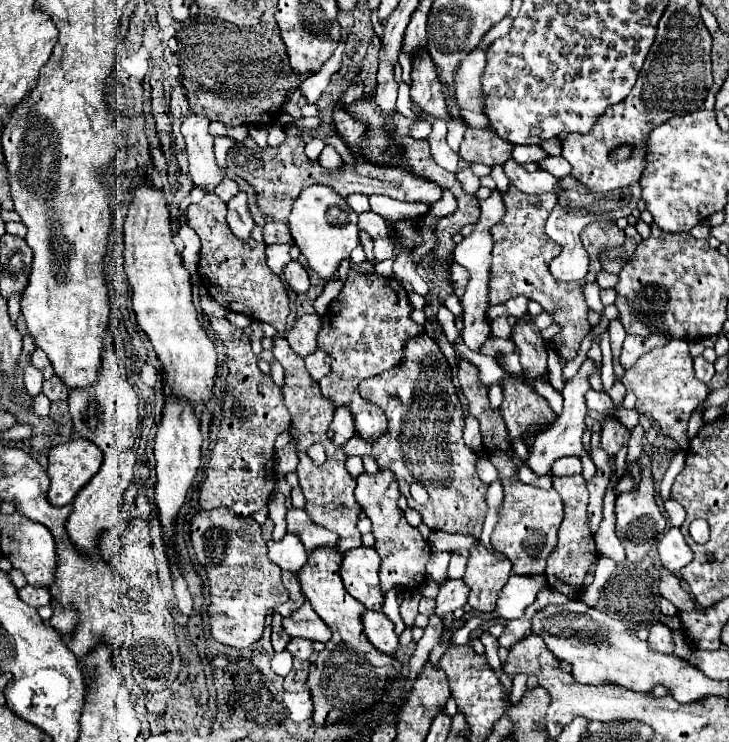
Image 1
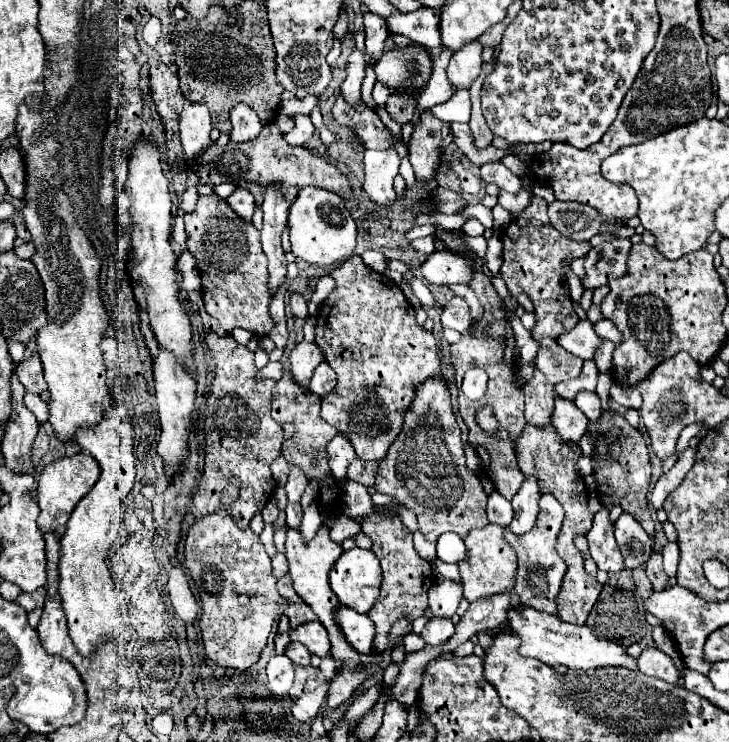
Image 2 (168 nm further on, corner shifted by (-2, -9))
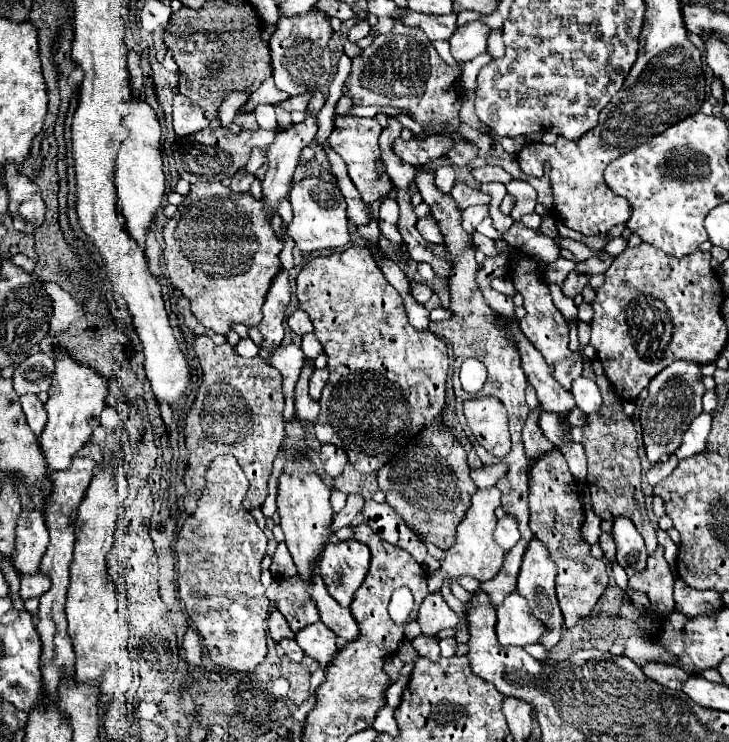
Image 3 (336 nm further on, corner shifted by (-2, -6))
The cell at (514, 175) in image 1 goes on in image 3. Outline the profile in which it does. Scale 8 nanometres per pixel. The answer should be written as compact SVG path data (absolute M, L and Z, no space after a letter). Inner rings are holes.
M486 165L486 167L480 167L476 171L472 171L474 179L480 181L480 183L490 183L490 181L498 181L498 183L510 183L512 181L512 175L508 171L504 171L502 167L492 167L492 165Z

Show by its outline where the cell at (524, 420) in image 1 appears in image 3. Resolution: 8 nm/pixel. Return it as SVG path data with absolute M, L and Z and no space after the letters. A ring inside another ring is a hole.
M558 449L542 453L530 465L528 471L530 485L530 529L544 541L558 563L558 581L556 595L564 615L564 627L574 627L580 619L588 617L600 595L608 585L608 569L604 561L598 561L590 555L590 547L580 539L580 525L584 521L584 505L580 499L578 485L566 465L566 459Z

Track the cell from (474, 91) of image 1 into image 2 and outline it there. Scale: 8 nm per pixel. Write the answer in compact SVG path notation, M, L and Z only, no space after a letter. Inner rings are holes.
M476 40L464 44L458 52L454 52L446 70L454 88L470 88L472 80L480 74L482 68L480 56L482 56L482 44Z

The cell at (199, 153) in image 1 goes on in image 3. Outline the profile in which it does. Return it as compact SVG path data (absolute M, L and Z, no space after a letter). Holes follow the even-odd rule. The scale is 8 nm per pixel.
M176 95L174 101L174 131L180 135L180 137L188 137L192 133L198 133L202 129L208 127L208 119L204 117L204 109L200 105L194 105L188 97L184 95Z

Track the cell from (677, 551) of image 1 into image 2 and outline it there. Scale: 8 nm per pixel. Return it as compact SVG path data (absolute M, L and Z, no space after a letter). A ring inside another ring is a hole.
M668 542L662 548L662 556L664 556L664 570L670 578L676 576L676 568L678 568L678 560L680 560L680 552L678 552L678 544L676 542Z

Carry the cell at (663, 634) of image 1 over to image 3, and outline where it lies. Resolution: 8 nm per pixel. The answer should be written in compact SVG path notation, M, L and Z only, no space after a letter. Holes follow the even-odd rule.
M658 661L646 663L642 667L642 671L646 673L646 677L650 677L656 683L660 683L664 687L670 687L670 689L682 689L684 681L690 676L678 665L668 665L668 663L658 663Z

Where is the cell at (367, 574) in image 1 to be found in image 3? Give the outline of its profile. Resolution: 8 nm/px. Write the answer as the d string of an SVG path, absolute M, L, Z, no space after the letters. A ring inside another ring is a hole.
M334 541L326 547L320 561L320 575L328 593L348 607L370 569L370 549L356 541Z

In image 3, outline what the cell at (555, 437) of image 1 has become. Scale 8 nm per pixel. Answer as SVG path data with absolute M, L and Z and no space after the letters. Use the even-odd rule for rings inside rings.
M506 513L502 519L498 519L498 525L494 529L494 539L502 549L512 549L520 541L520 529L518 529L518 519L512 513Z

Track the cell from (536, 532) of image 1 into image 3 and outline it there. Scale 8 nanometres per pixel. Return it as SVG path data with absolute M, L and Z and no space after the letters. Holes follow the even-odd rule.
M532 537L526 545L520 575L518 575L518 593L522 597L526 597L526 601L530 603L532 613L550 629L550 633L546 633L546 637L542 639L544 649L550 651L560 641L564 617L562 617L562 611L560 611L558 599L556 599L556 563L550 557L550 551L546 549L546 545L538 537Z

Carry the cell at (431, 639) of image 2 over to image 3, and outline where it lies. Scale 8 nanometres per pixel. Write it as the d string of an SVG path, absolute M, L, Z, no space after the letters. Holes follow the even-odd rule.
M418 635L416 639L412 639L412 645L418 651L418 655L428 657L432 661L440 659L440 645L438 643L440 643L438 635Z

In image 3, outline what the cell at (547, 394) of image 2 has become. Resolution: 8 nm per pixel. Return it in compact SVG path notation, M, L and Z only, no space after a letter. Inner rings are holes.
M538 405L536 409L530 411L528 419L526 419L526 425L522 429L522 441L524 441L524 447L526 447L526 457L528 461L534 461L534 457L554 449L554 445L544 437L542 429L540 429L540 413L542 413L542 407Z

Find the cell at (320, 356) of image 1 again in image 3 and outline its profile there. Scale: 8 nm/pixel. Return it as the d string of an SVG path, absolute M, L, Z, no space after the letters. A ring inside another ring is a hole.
M326 367L314 371L314 375L312 375L312 379L310 379L310 397L320 399L320 393L322 393L322 389L324 389L326 381L328 381L328 375L330 375L330 373L328 373Z

